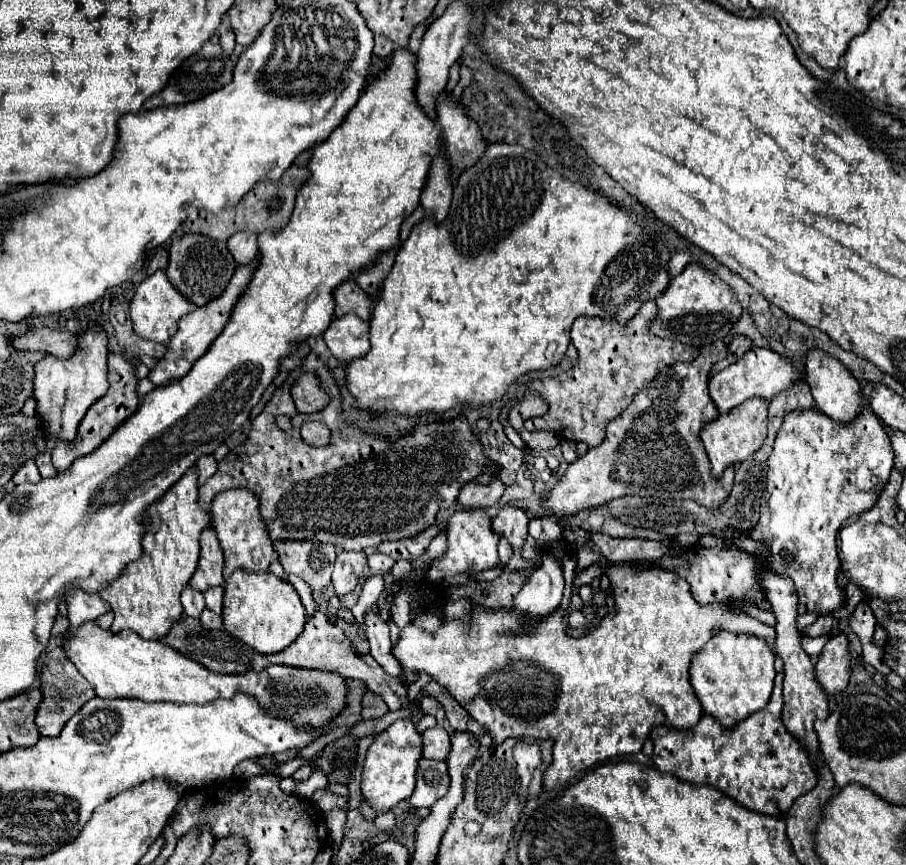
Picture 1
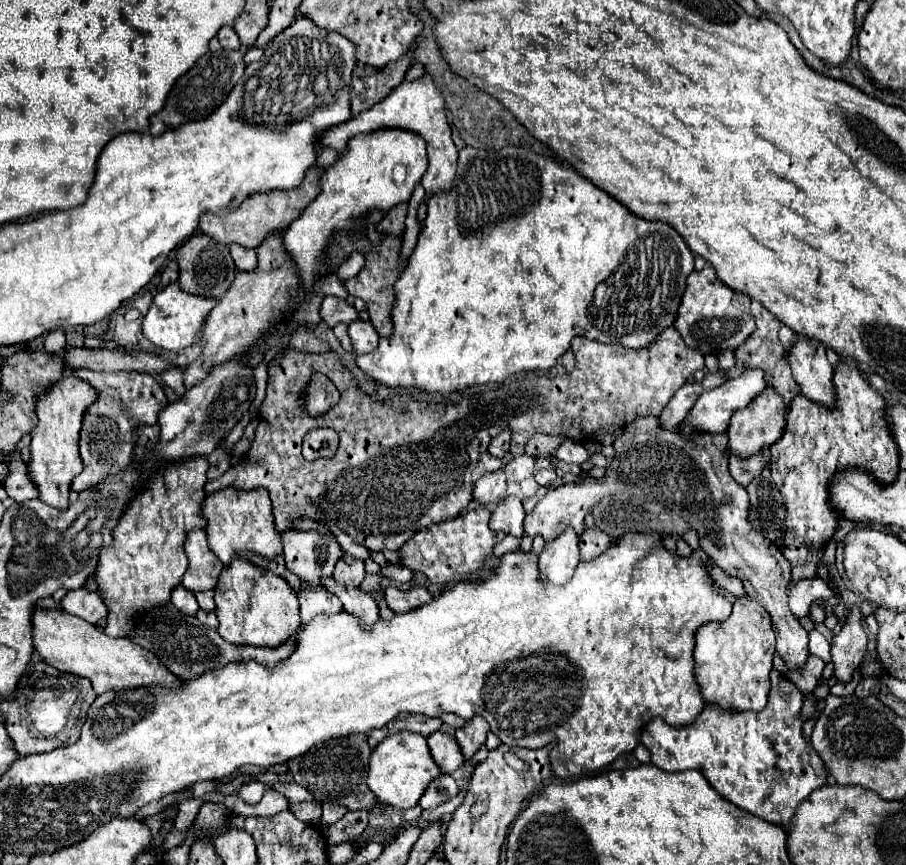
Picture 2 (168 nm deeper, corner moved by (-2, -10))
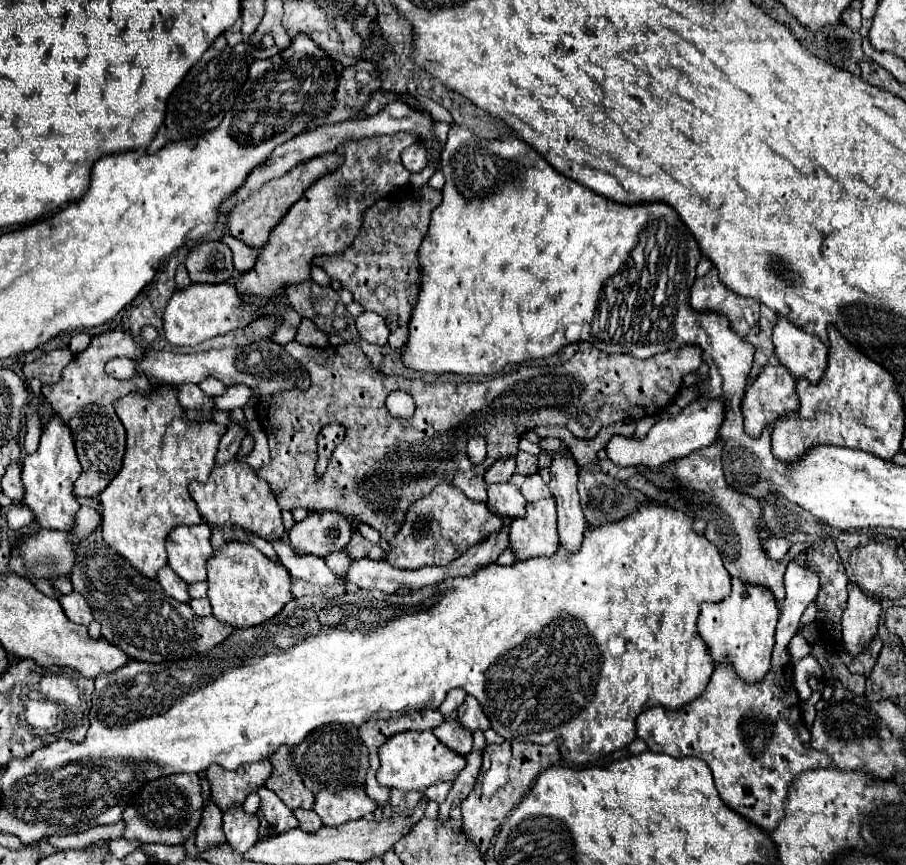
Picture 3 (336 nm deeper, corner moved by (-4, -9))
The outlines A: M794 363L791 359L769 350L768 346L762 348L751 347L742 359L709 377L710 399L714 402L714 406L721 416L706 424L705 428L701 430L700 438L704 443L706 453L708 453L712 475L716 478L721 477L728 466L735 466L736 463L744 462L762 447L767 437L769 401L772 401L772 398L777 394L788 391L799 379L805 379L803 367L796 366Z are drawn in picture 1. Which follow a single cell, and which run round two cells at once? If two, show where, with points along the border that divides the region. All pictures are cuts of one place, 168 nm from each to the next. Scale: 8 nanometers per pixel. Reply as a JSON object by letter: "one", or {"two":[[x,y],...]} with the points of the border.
{"A":{"two":[[768,401],[759,396],[750,397],[731,410],[721,414]]}}

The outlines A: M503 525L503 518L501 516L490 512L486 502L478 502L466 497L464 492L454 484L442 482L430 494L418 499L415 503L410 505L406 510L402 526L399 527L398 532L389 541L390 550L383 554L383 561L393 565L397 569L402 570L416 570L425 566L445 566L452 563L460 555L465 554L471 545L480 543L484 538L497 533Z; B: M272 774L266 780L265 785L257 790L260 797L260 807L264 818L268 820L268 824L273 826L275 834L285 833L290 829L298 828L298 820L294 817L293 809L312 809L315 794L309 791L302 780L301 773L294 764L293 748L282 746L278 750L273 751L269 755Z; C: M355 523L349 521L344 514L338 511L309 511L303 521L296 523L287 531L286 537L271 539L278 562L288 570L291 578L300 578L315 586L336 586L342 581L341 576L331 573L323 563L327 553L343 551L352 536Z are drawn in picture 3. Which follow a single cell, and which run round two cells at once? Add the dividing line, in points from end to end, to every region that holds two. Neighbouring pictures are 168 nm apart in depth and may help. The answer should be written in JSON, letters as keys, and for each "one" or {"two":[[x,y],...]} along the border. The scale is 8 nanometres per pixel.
{"A":"one","B":{"two":[[263,786],[272,791],[291,811]]},"C":{"two":[[286,537],[286,540],[294,550],[315,554],[322,558]]}}

